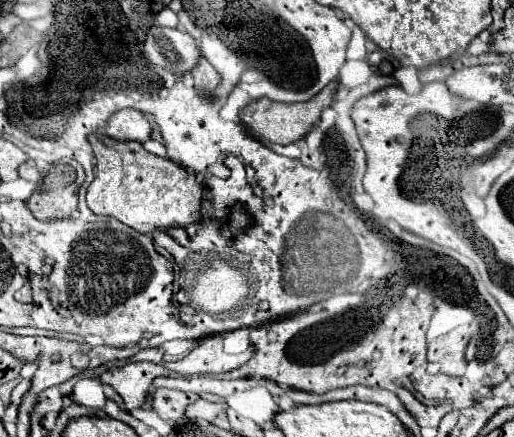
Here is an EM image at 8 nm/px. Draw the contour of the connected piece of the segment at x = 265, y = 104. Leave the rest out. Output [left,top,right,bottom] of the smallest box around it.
[240,81,338,145]

